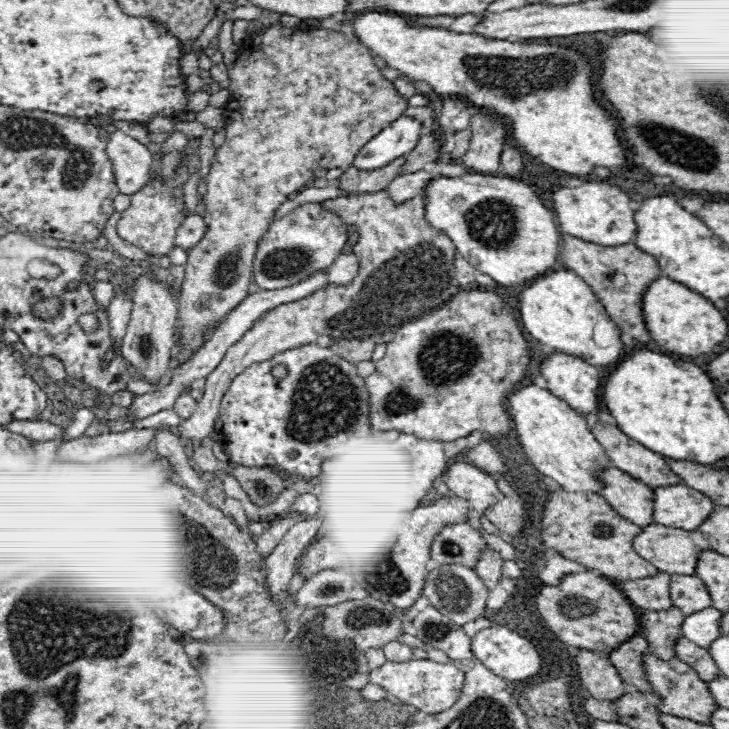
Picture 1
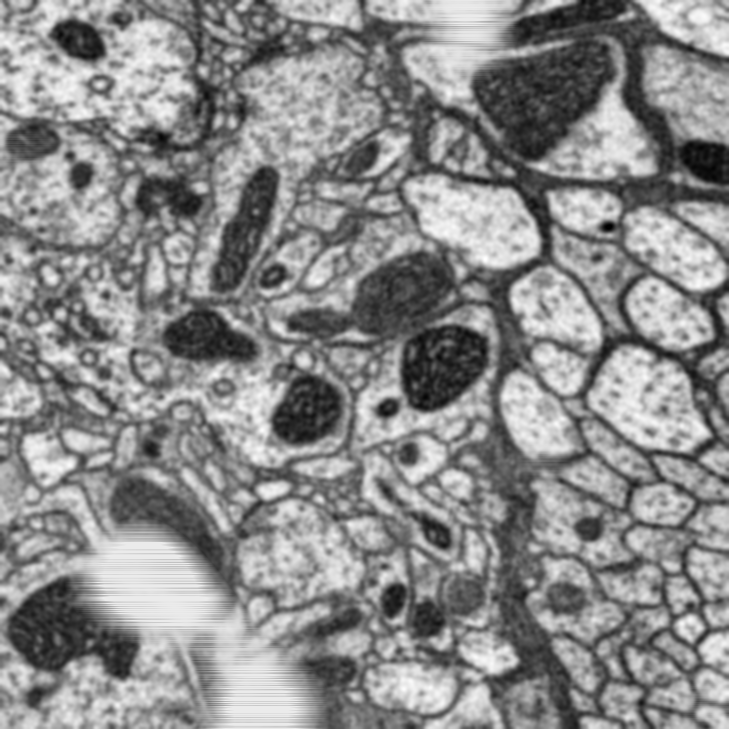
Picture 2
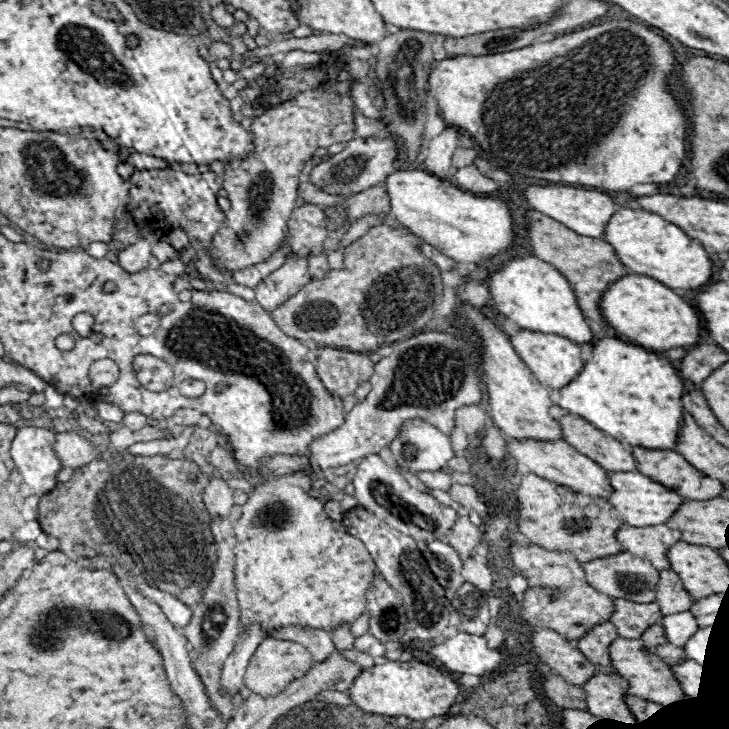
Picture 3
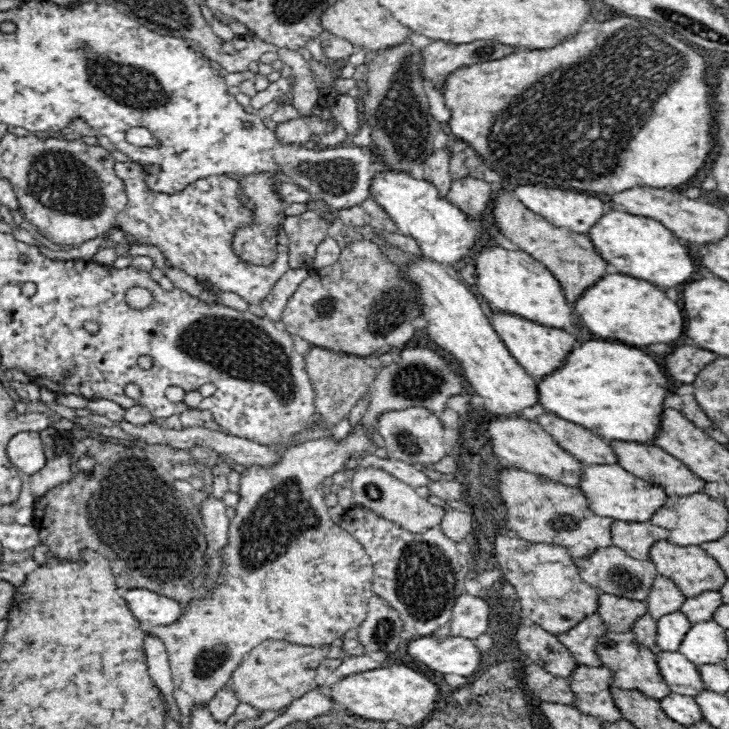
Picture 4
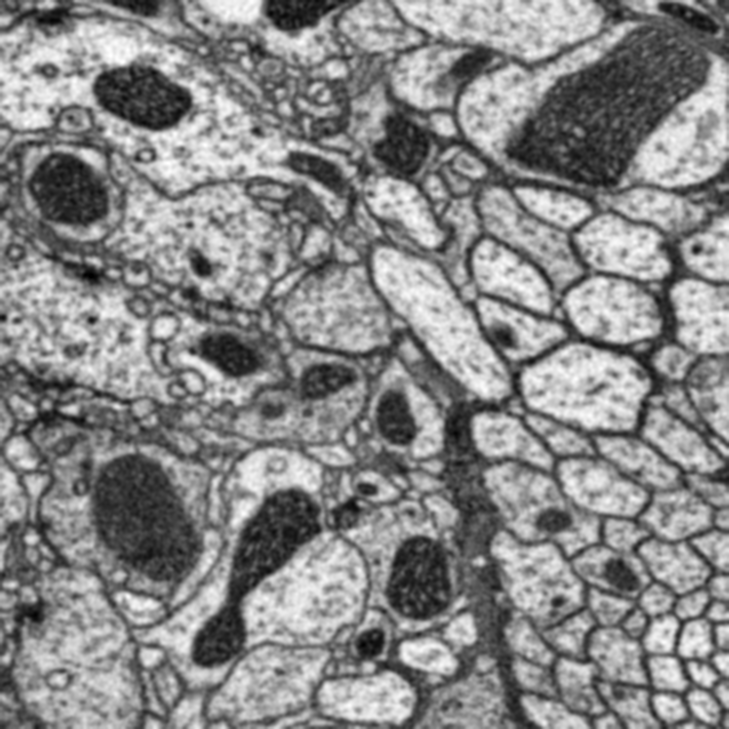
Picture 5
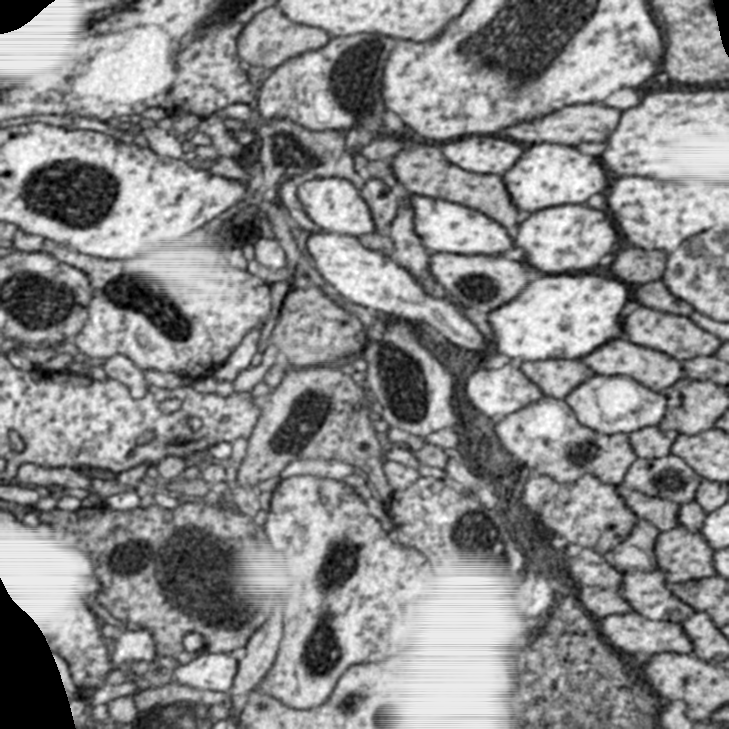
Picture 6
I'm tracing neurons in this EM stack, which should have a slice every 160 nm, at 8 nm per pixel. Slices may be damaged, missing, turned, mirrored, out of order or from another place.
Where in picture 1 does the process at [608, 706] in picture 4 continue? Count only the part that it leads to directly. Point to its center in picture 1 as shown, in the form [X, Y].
[640, 710]

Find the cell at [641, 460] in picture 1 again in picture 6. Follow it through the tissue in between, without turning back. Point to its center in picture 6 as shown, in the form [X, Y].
[558, 378]

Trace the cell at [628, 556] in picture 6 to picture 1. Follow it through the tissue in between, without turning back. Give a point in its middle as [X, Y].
[628, 658]

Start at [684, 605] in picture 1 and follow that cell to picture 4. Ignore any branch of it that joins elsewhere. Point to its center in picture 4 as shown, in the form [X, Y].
[666, 597]

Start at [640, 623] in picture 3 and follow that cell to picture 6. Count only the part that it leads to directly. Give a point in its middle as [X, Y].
[664, 513]

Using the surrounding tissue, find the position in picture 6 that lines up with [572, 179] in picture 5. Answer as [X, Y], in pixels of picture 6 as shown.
[500, 121]

